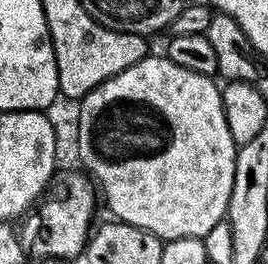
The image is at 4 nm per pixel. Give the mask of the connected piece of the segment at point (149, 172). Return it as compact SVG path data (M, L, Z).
M148 54L136 66L128 66L120 74L108 78L100 86L93 88L87 96L82 97L78 108L78 156L82 159L81 167L88 173L91 181L100 189L100 196L106 199L110 212L115 221L132 226L140 226L152 234L156 234L163 240L175 240L176 238L192 238L193 236L205 238L208 230L216 226L228 212L230 207L230 195L234 185L236 174L236 162L238 161L238 148L235 145L232 134L228 130L228 122L224 118L224 106L222 105L222 93L219 85L204 74L196 74L192 70L184 70L184 66L176 66L164 54Z

